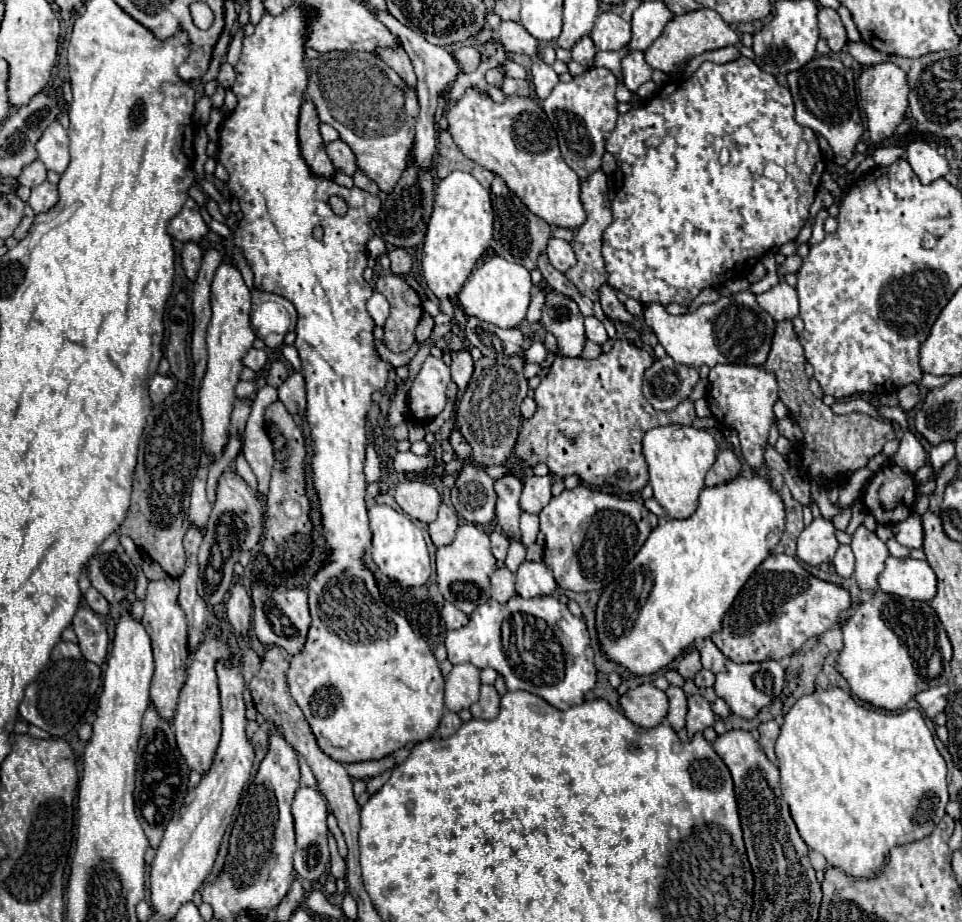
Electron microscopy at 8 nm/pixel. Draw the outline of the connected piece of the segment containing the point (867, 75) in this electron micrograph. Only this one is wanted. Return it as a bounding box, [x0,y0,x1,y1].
[858,62,908,144]

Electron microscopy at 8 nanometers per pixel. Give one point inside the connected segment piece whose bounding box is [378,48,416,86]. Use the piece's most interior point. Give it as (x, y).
(396, 57)

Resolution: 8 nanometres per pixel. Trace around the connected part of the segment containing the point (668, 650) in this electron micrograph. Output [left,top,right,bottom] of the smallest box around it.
[596,474,784,676]

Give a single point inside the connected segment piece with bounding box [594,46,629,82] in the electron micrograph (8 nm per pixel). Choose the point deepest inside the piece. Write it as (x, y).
(612, 60)

